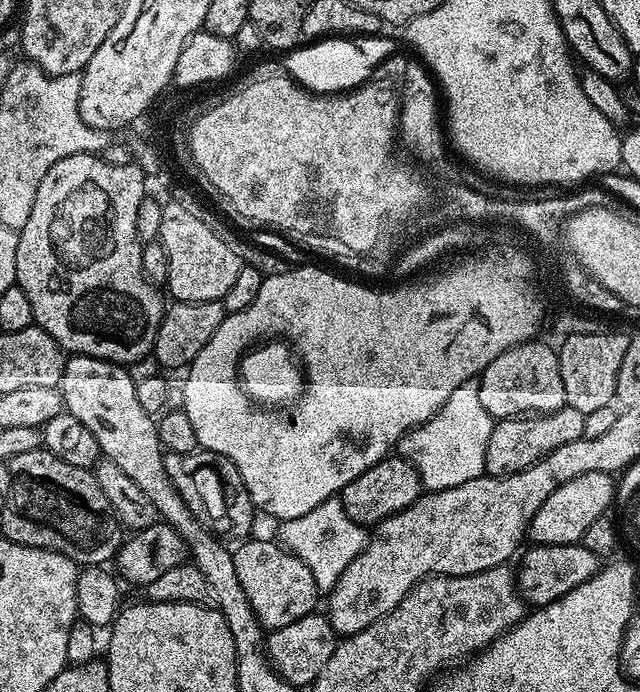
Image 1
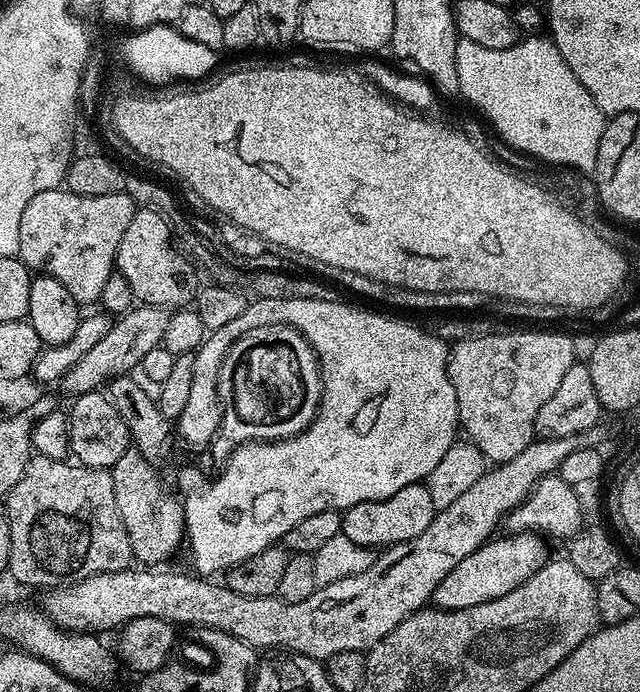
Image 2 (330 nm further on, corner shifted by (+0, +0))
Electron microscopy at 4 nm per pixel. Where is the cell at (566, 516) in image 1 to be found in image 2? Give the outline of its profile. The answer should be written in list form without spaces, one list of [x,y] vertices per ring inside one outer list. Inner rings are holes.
[[[533,532],[504,534],[504,537],[498,538],[488,539],[481,548],[474,550],[474,554],[462,558],[462,562],[458,562],[458,566],[454,566],[442,582],[438,582],[431,598],[435,607],[441,612],[449,612],[482,606],[482,602],[494,602],[494,598],[502,598],[502,594],[518,590],[522,582],[530,579],[550,559],[549,545]]]

